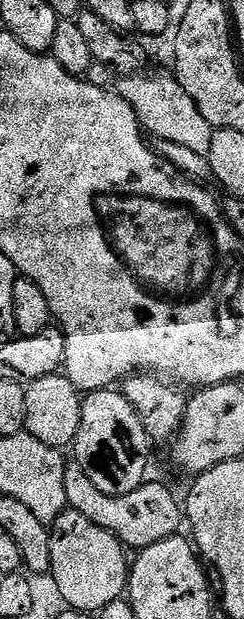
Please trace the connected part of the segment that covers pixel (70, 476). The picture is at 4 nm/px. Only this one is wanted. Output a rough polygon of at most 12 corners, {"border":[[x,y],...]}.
{"border":[[66,466],[66,504],[126,548],[182,530],[182,504],[161,483],[99,493]]}

